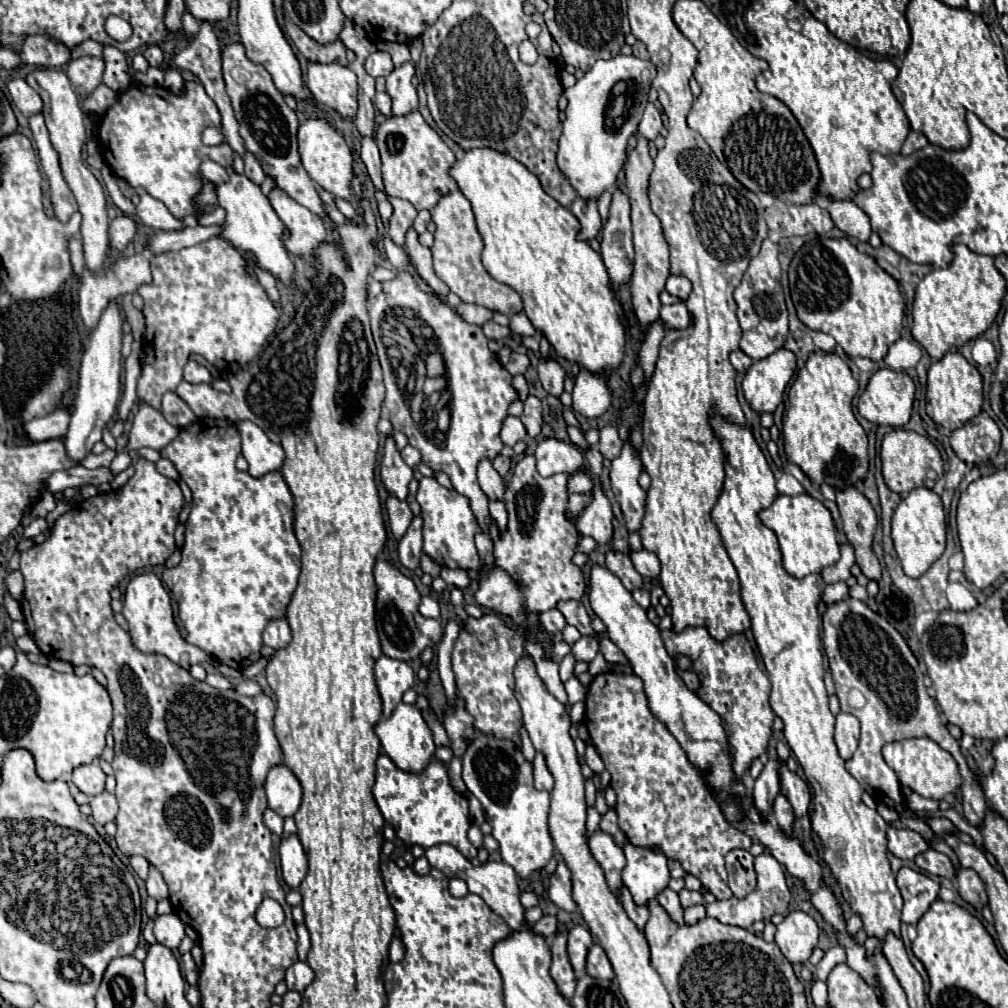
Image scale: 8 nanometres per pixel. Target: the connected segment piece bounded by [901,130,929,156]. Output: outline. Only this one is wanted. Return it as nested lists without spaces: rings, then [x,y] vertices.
[[[909,132],[909,136],[907,136],[907,140],[905,140],[905,144],[903,144],[903,148],[901,148],[901,154],[903,156],[909,156],[909,154],[913,154],[915,150],[919,150],[919,148],[923,148],[923,146],[927,146],[929,142],[927,142],[927,138],[923,136],[923,134],[919,134],[919,132]]]

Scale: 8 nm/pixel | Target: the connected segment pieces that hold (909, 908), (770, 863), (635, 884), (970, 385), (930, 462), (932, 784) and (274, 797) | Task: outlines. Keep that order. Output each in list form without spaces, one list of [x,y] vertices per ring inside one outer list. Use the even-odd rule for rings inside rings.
[[[901,868],[897,872],[897,886],[905,900],[901,922],[915,926],[919,922],[919,918],[927,912],[927,908],[937,900],[939,884],[933,882],[923,872],[917,872],[911,868]]]
[[[761,854],[761,856],[755,856],[755,872],[757,872],[757,888],[747,898],[743,898],[743,900],[735,900],[735,898],[715,900],[705,906],[707,916],[717,918],[723,924],[731,924],[731,926],[739,926],[739,928],[749,930],[751,924],[757,920],[767,920],[773,914],[785,914],[789,900],[791,900],[791,892],[785,884],[783,866],[771,854]]]
[[[625,844],[627,864],[623,868],[623,884],[631,890],[635,904],[647,904],[647,900],[655,898],[659,890],[663,890],[669,882],[667,858],[661,850],[647,846]]]
[[[947,352],[941,360],[931,364],[929,380],[927,380],[927,414],[935,424],[957,430],[967,424],[973,416],[981,412],[983,406],[983,388],[981,374],[975,366],[971,366],[959,352]]]
[[[897,428],[885,434],[883,444],[881,444],[881,464],[883,464],[885,484],[901,496],[909,494],[913,488],[925,486],[926,480],[935,482],[944,473],[944,461],[941,460],[939,450],[925,436],[903,430],[903,428]]]
[[[909,738],[909,740],[897,740],[885,744],[883,758],[895,770],[899,782],[903,786],[909,786],[913,792],[921,794],[923,798],[941,800],[947,794],[953,794],[961,786],[961,774],[955,758],[929,738]]]
[[[277,764],[271,768],[271,772],[267,774],[265,792],[267,792],[269,808],[275,810],[279,816],[287,818],[299,810],[301,784],[285,764]]]

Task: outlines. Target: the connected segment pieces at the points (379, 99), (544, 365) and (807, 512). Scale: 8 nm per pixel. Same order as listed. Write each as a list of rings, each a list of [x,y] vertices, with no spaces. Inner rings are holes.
[[[377,92],[375,98],[373,98],[373,104],[377,106],[377,110],[383,114],[383,116],[393,116],[393,110],[391,110],[391,96],[387,92]]]
[[[551,358],[547,362],[541,362],[537,370],[539,370],[539,380],[541,380],[545,392],[559,398],[563,394],[563,378],[565,378],[563,368]]]
[[[803,492],[795,498],[779,496],[769,508],[759,512],[759,518],[777,534],[783,552],[783,566],[793,578],[801,580],[809,574],[819,574],[823,568],[839,560],[839,544],[835,538],[835,522],[831,512],[823,502],[811,498],[809,494]]]

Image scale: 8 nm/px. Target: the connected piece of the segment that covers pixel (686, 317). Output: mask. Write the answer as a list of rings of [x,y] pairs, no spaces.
[[[677,302],[673,306],[663,306],[659,316],[663,318],[663,322],[667,322],[675,330],[683,330],[691,326],[691,314],[687,312],[687,306],[683,302]]]

